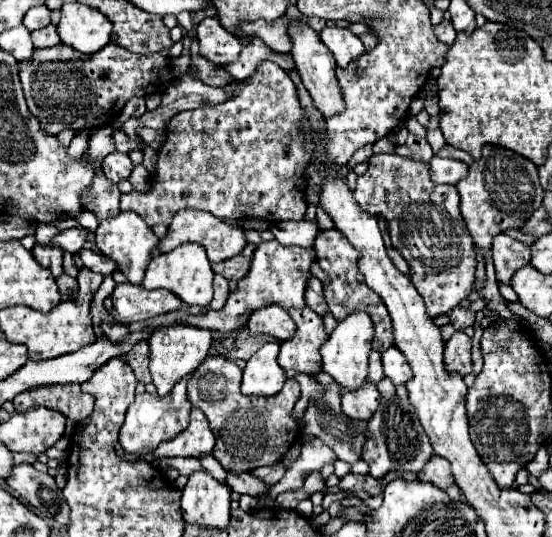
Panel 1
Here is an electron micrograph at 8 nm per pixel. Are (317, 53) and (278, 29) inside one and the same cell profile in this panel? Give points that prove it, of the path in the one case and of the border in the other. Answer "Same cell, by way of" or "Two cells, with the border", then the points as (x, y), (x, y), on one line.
Two cells, with the border (291, 53), (293, 45), (292, 38), (290, 37), (289, 28), (293, 22), (298, 20)

